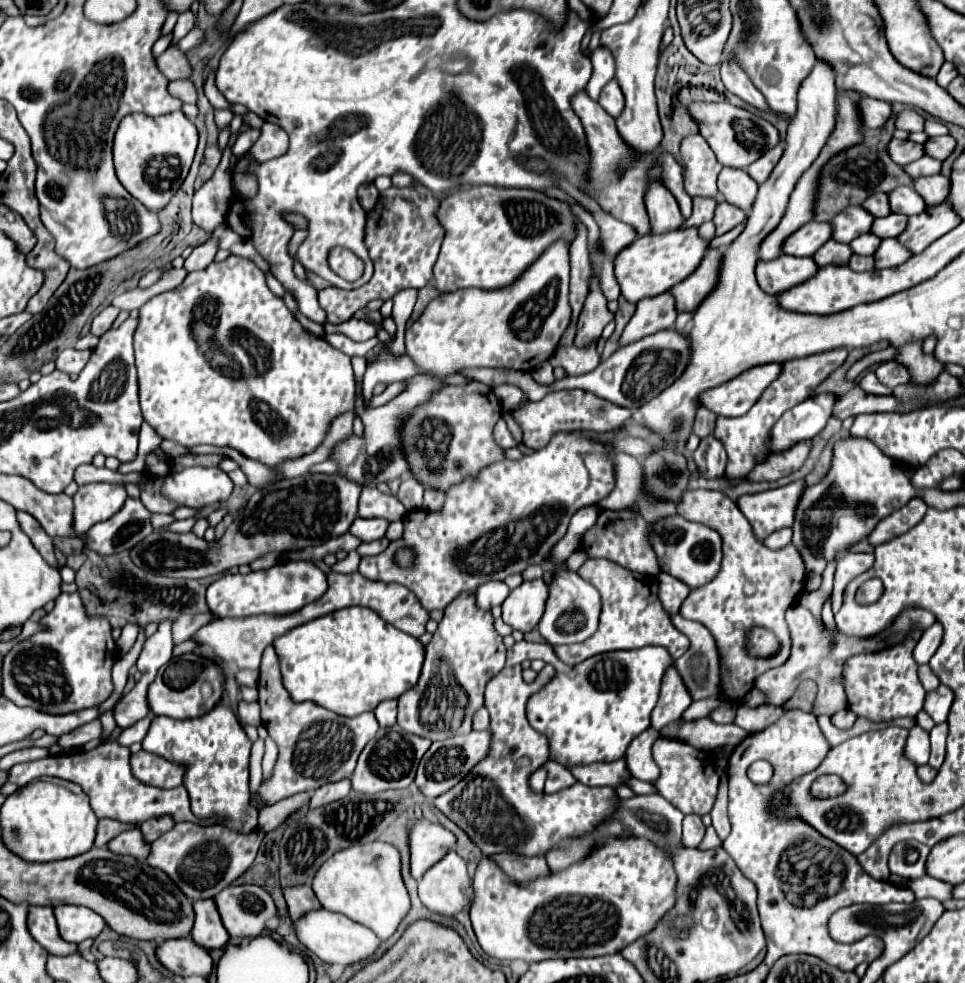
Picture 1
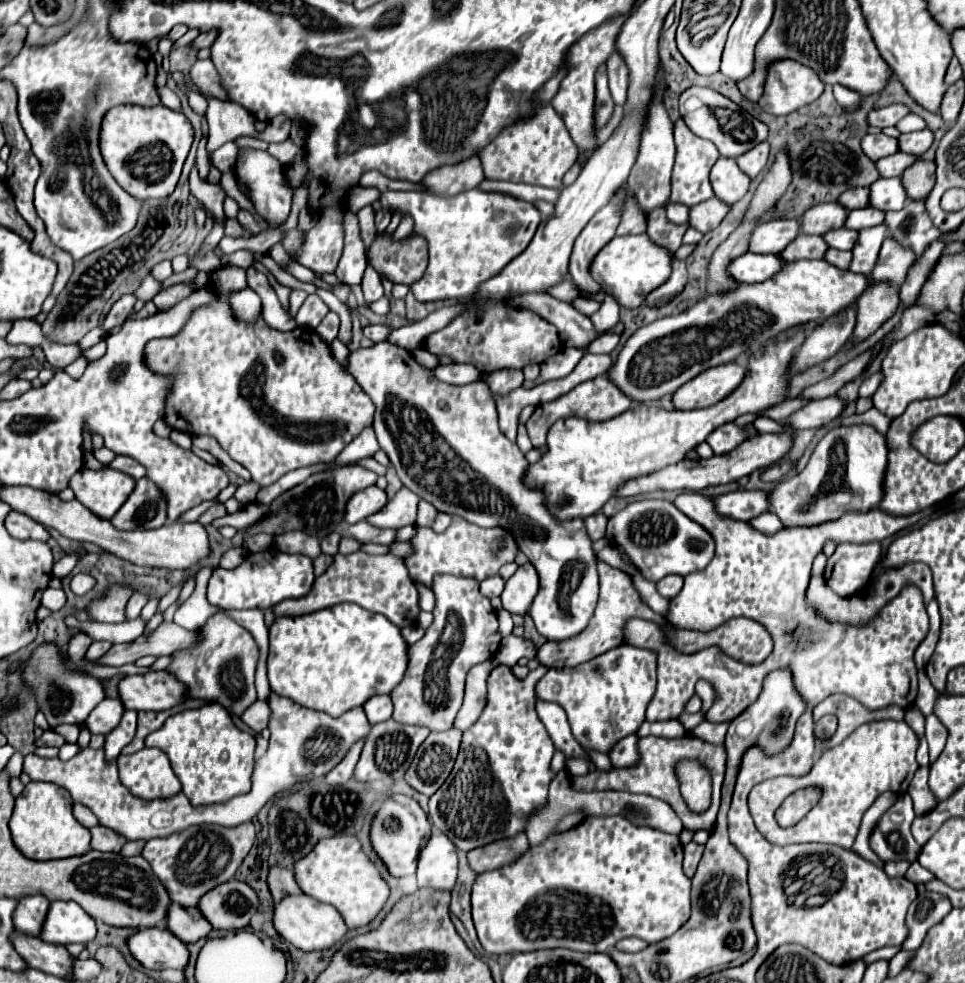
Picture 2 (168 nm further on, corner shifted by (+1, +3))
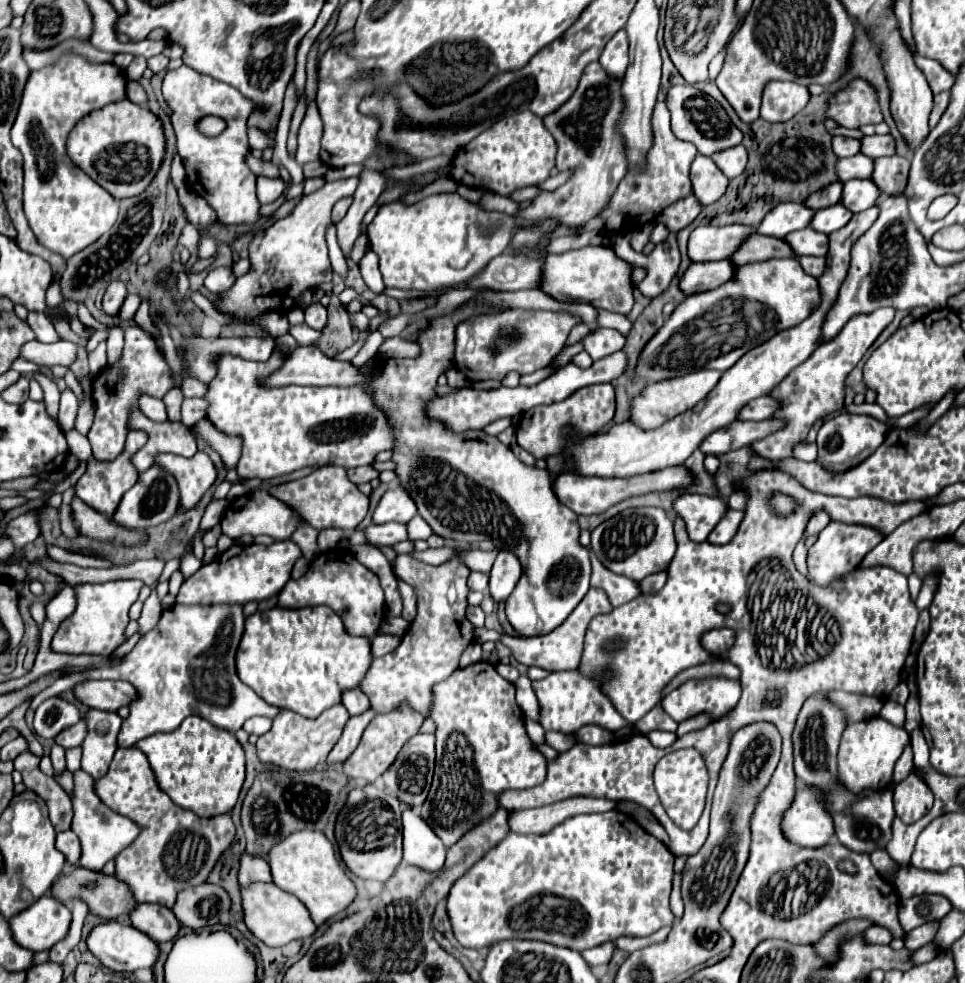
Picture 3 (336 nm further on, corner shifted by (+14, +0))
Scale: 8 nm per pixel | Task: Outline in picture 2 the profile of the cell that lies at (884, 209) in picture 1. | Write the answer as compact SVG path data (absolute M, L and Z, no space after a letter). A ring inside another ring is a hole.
M849 189L849 193L841 193L837 199L845 209L861 209L869 205L869 189Z

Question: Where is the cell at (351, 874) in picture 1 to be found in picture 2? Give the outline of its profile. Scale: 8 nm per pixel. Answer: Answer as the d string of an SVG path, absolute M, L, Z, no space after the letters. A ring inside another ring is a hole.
M337 835L325 837L325 841L317 841L313 851L297 861L293 871L301 891L321 903L333 905L351 929L369 925L369 921L381 911L389 897L387 883L381 879L375 865L365 857L359 841L353 835Z

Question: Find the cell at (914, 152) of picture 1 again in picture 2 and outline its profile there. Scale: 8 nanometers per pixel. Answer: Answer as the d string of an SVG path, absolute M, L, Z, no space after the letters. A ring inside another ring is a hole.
M877 133L877 135L865 135L861 139L861 149L863 153L871 159L871 161L877 161L881 157L887 157L887 155L893 155L899 151L897 147L897 141L883 135L883 133Z

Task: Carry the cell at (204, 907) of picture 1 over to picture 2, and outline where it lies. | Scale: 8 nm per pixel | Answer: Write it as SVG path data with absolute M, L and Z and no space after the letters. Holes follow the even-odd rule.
M171 903L167 913L167 929L171 929L173 935L183 943L195 943L201 937L207 937L213 927L209 921L205 921L199 909L185 909L177 903Z

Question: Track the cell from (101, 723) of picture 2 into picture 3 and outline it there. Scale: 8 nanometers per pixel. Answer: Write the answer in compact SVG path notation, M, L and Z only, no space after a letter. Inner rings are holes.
M82 718L80 724L74 724L74 726L66 728L64 732L60 732L60 734L54 738L54 742L62 744L64 748L74 748L74 746L80 746L80 744L84 742L86 734L88 734L88 726L86 726L86 720Z

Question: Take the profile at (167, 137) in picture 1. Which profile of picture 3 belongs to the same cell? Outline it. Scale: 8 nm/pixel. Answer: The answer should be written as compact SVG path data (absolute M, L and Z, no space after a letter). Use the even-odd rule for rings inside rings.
M120 100L84 116L70 132L66 148L74 164L100 182L116 200L122 200L142 194L152 184L164 162L166 136L162 120L154 112L130 100Z

